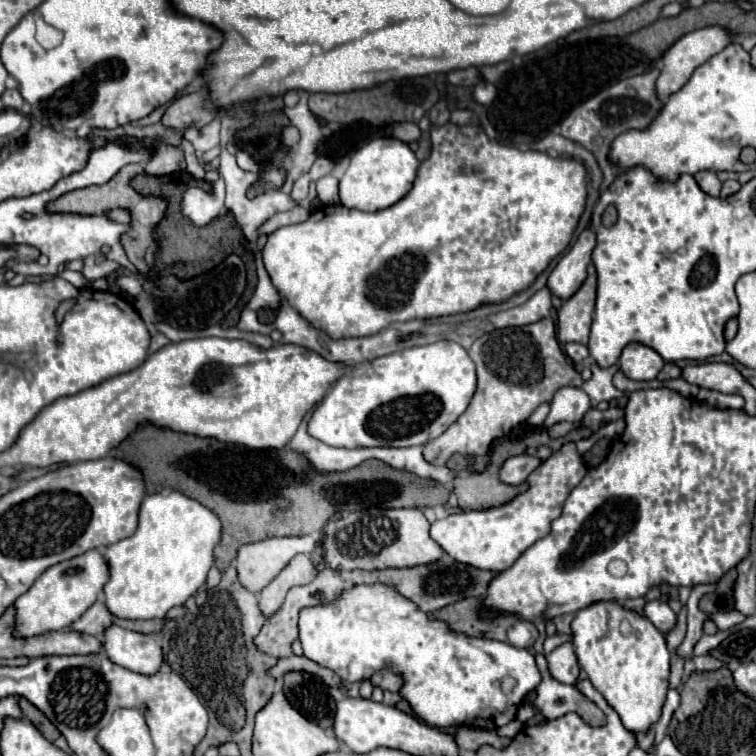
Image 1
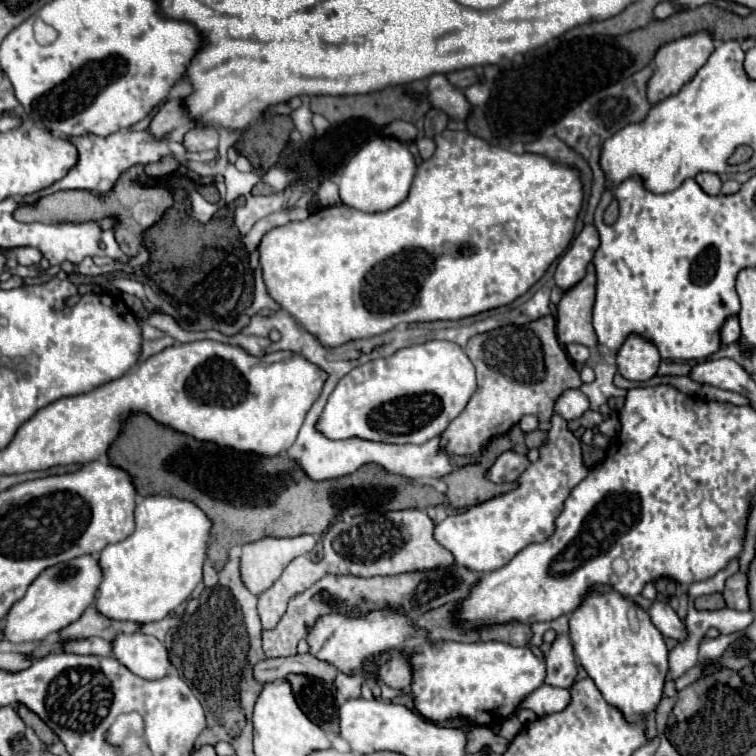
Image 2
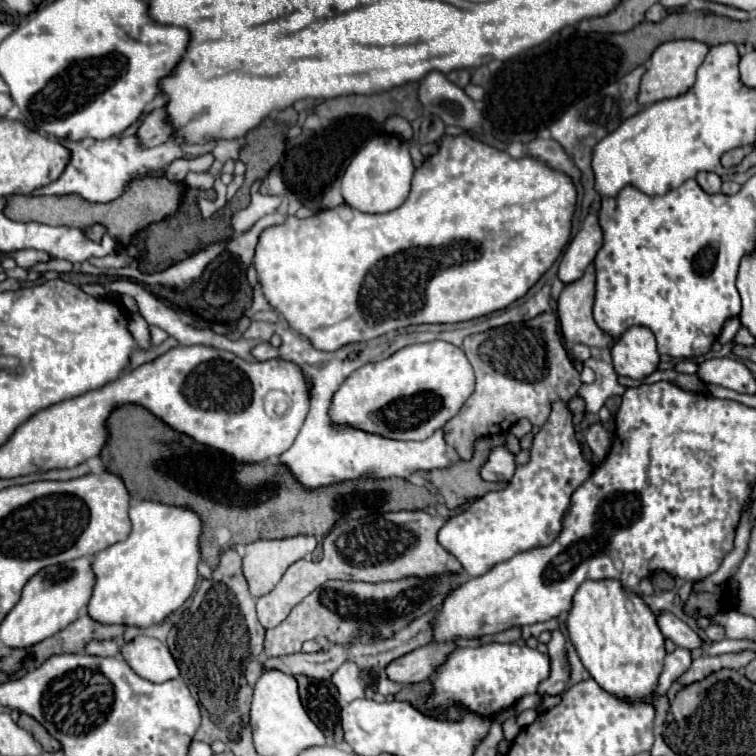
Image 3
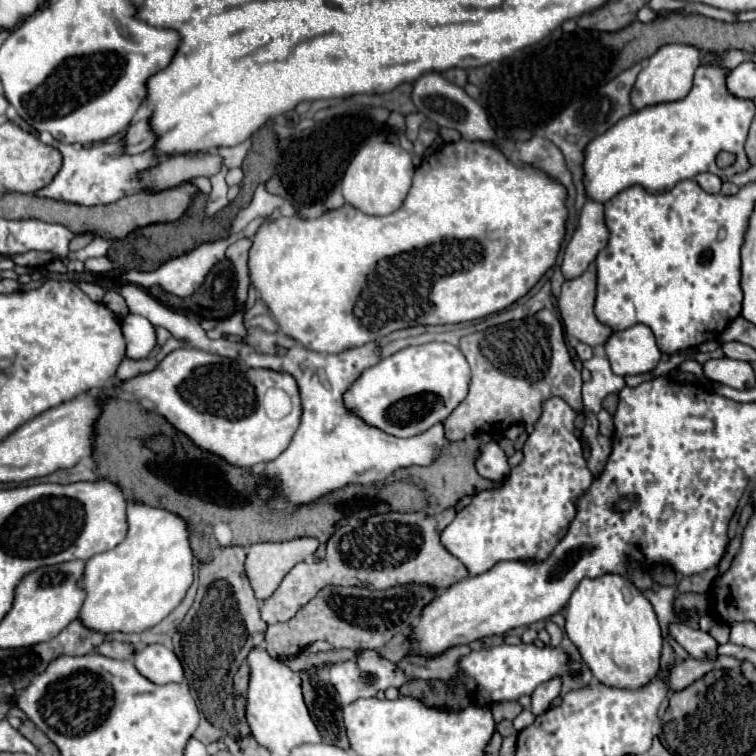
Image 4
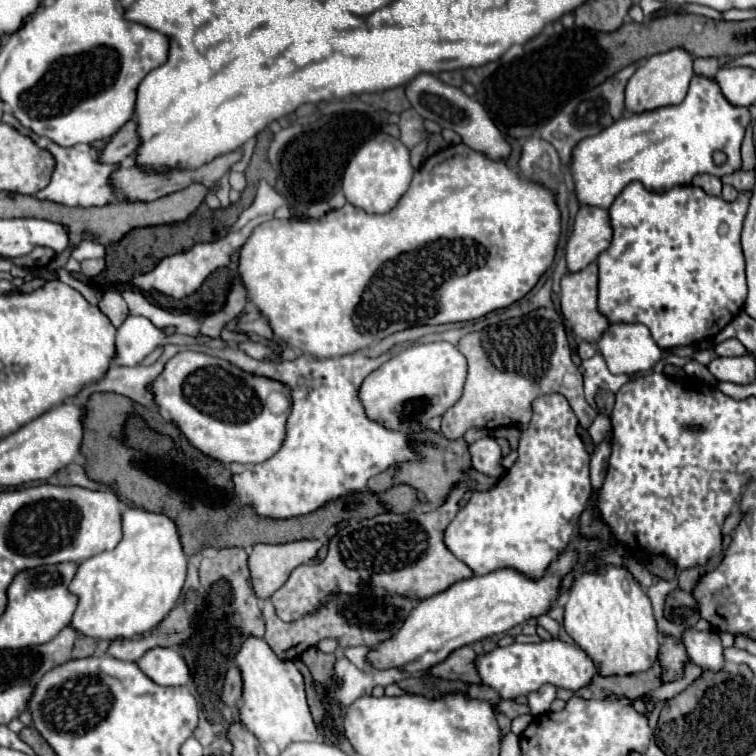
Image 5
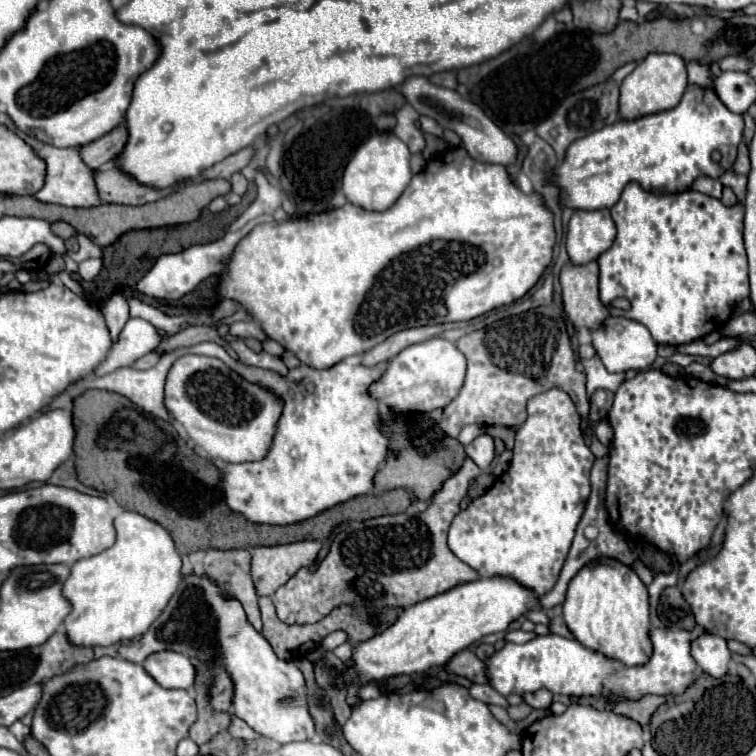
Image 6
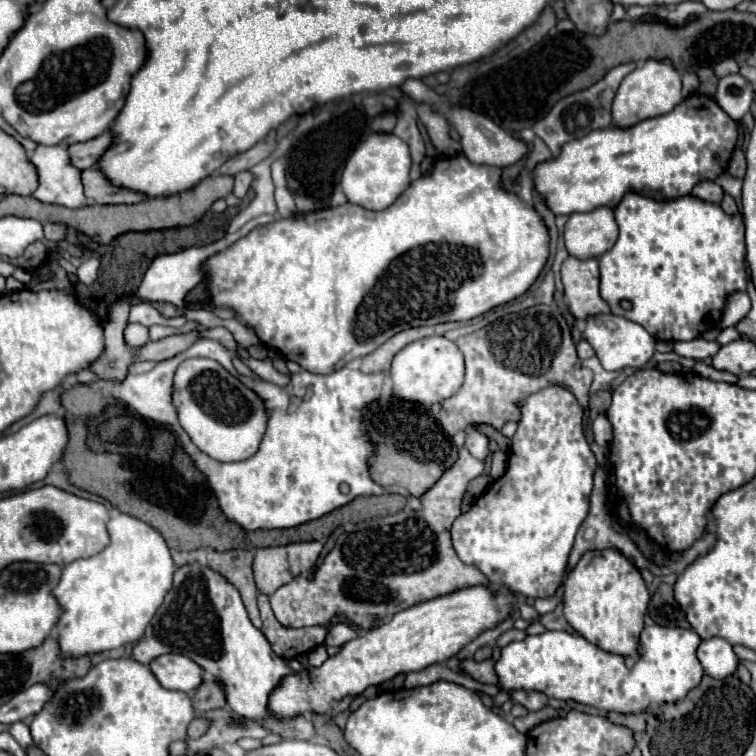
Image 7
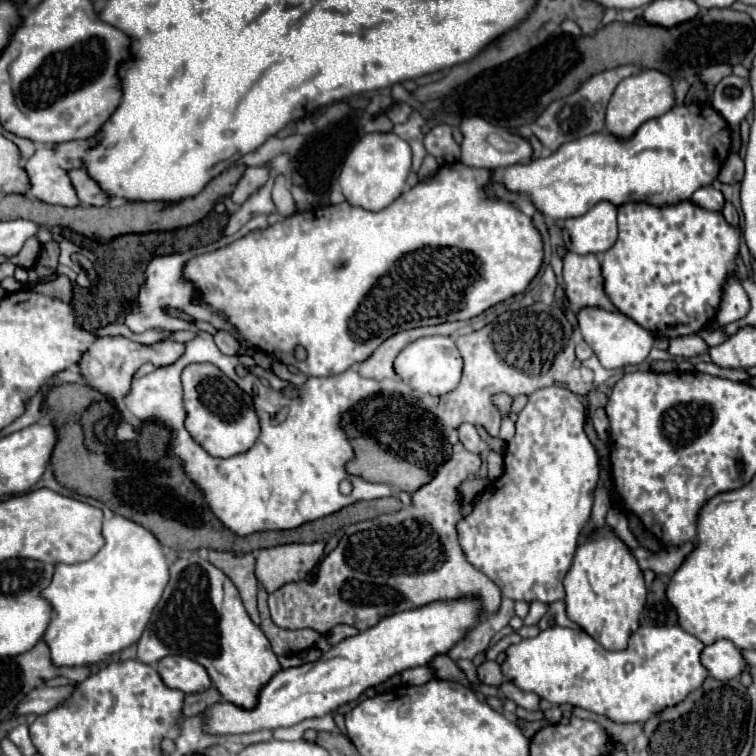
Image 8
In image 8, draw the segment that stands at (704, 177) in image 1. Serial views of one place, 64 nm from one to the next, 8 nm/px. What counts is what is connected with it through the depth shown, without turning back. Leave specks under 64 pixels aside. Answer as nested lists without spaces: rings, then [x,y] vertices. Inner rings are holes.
[[[704,186],[704,188],[700,188],[700,190],[694,192],[692,202],[698,204],[700,208],[706,208],[706,210],[712,210],[712,212],[722,212],[724,196],[722,196],[716,188],[712,188],[712,186]]]

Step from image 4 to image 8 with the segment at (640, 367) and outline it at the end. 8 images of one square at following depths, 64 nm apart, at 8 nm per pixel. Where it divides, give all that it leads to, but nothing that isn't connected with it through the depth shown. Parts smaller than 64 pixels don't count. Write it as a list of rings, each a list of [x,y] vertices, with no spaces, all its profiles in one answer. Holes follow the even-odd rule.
[[[582,308],[578,312],[578,330],[586,344],[594,350],[600,364],[604,368],[620,368],[628,364],[640,364],[648,356],[654,336],[640,324],[636,324],[632,318],[620,314],[620,312],[608,312],[602,308]]]

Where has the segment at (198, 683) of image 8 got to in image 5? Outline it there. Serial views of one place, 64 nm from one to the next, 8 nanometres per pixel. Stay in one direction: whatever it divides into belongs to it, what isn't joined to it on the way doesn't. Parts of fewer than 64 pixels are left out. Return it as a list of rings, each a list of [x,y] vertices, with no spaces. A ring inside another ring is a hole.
[[[152,648],[140,660],[142,672],[160,686],[186,686],[190,668],[186,660],[172,648]]]

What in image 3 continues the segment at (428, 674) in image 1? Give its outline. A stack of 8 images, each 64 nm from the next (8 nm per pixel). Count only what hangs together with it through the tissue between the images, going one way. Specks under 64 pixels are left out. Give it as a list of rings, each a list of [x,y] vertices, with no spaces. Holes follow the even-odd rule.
[[[486,644],[478,648],[458,648],[430,678],[434,694],[428,700],[430,708],[462,704],[470,712],[494,718],[504,708],[514,706],[524,694],[536,694],[536,688],[550,674],[550,656],[526,644]]]

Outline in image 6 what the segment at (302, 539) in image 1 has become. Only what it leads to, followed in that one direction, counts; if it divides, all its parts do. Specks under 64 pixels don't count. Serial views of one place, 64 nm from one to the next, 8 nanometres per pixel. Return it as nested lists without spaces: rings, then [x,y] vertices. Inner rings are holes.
[[[318,540],[284,546],[258,546],[252,550],[252,580],[260,596],[272,596],[300,568],[310,568],[320,552]]]

